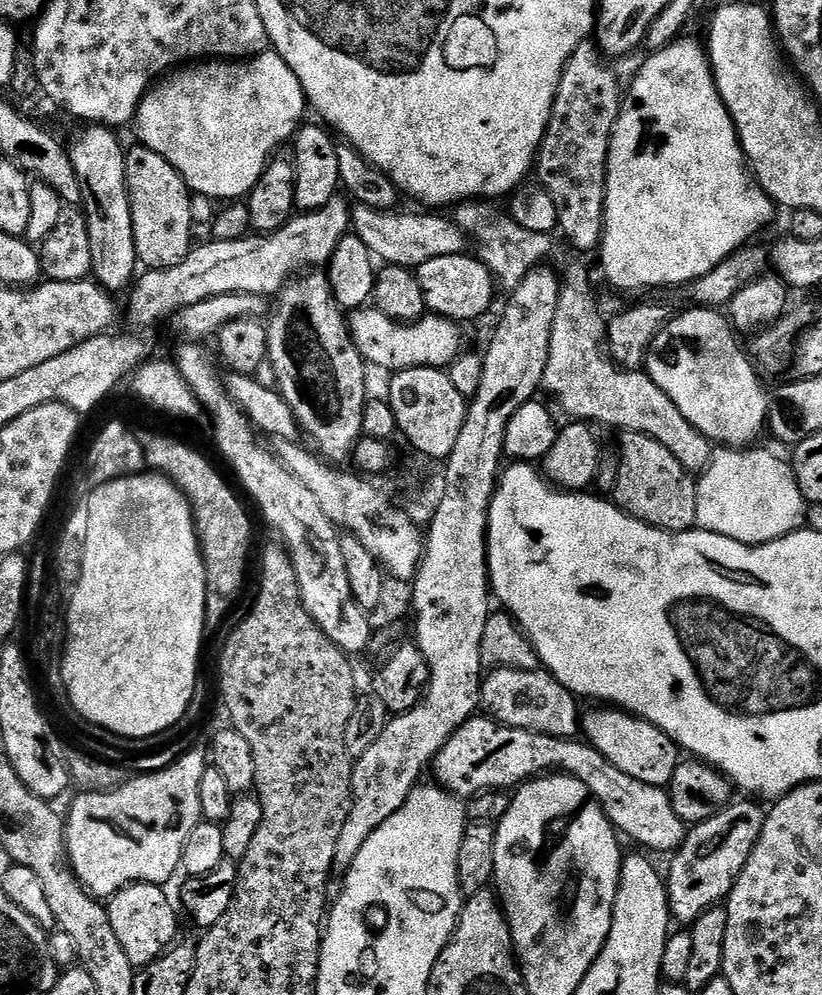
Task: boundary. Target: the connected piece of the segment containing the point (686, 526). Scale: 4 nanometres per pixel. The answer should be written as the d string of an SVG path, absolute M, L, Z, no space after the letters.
M624 432L618 442L621 470L614 493L615 503L634 518L667 532L687 532L696 528L698 502L696 480L662 442L646 434Z

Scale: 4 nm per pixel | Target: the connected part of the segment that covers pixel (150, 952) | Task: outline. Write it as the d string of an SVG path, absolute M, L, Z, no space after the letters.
M132 884L107 901L110 926L114 926L114 934L118 942L122 942L126 958L130 958L132 967L137 970L164 955L177 939L175 938L177 905L175 903L172 905L168 901L164 891L159 884Z

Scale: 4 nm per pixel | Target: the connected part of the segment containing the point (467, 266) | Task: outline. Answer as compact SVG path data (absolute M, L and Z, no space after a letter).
M475 255L432 258L421 268L415 269L415 274L424 288L429 313L444 316L447 320L465 322L464 320L476 320L479 316L486 315L492 308L497 281L484 261Z

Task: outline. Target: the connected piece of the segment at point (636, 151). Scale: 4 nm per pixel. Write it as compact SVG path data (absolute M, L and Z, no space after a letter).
M677 39L675 44L657 51L653 60L648 60L640 68L636 76L636 89L632 96L636 101L632 109L621 111L620 121L613 132L612 145L608 151L608 189L604 196L604 222L602 225L602 243L599 245L600 264L604 267L604 276L620 292L644 292L647 288L672 288L692 283L702 274L718 267L727 256L732 256L739 248L745 247L748 240L759 228L764 228L772 220L774 201L750 171L750 165L740 145L740 137L732 116L724 107L724 101L716 90L716 82L712 75L712 65L707 51L700 48L692 40Z

